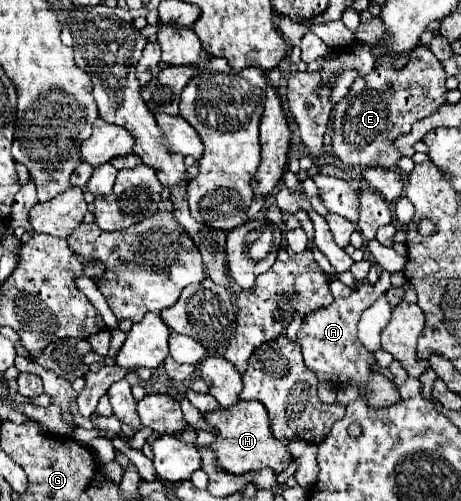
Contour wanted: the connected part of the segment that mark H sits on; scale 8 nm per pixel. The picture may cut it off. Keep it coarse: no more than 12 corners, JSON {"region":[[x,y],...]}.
{"region":[[239,400],[205,420],[211,448],[231,474],[293,462],[261,402]]}

